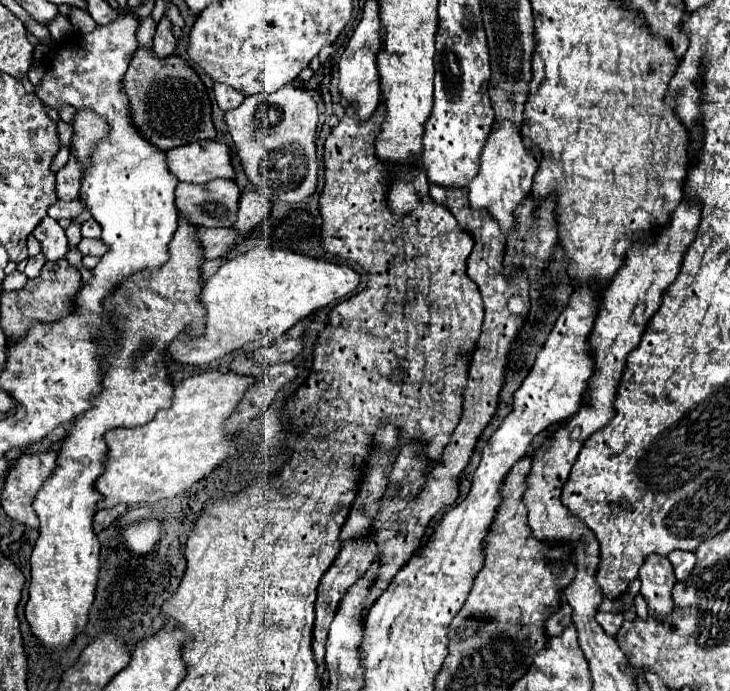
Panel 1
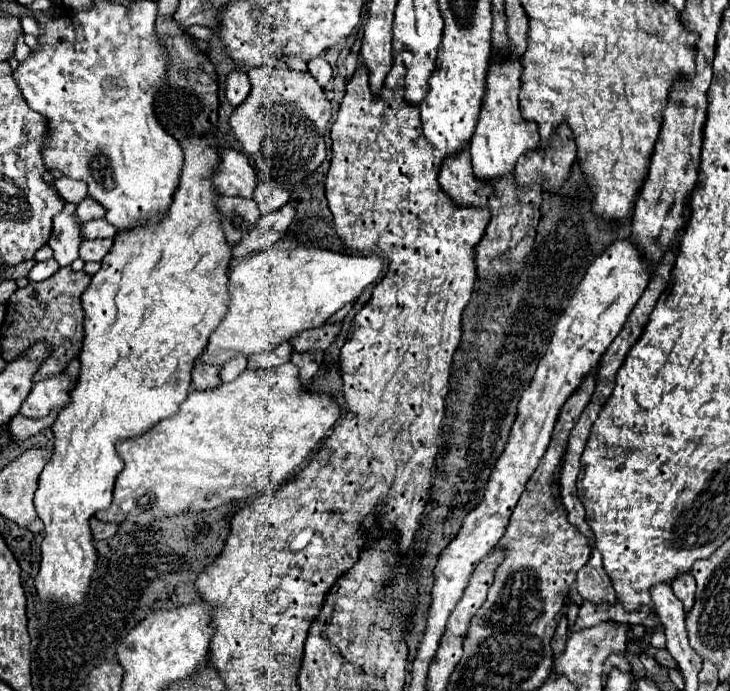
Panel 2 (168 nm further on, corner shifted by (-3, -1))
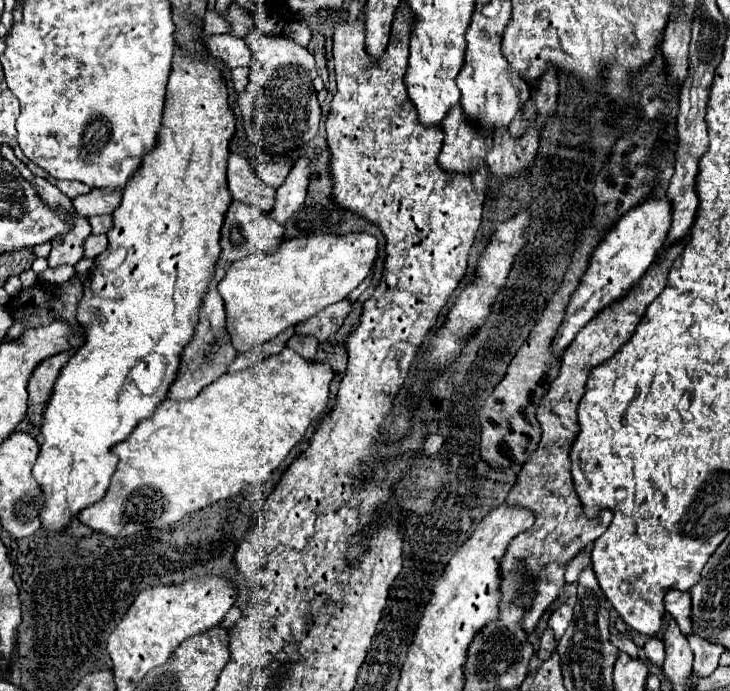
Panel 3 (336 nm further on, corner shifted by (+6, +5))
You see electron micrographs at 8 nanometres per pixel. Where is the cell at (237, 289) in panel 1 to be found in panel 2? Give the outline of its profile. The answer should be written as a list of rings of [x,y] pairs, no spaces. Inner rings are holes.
[[[296,246],[293,249],[268,249],[257,252],[233,266],[229,272],[229,310],[223,318],[223,324],[209,336],[209,344],[203,352],[205,364],[223,364],[237,354],[251,356],[263,350],[275,350],[281,342],[289,340],[291,336],[307,330],[319,328],[331,318],[339,308],[357,300],[361,292],[379,278],[383,270],[383,258],[375,256],[361,256],[361,254],[341,254],[331,250],[317,250],[309,246]]]

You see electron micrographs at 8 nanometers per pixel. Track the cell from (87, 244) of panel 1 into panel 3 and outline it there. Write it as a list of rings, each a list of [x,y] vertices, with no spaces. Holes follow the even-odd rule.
[[[90,234],[86,238],[86,244],[84,244],[84,252],[86,252],[86,258],[96,258],[98,254],[102,254],[104,250],[108,248],[108,236],[106,234]]]

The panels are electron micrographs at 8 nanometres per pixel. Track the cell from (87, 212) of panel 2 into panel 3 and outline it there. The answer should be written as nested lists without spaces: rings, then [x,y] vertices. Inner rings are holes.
[[[94,188],[86,196],[78,196],[72,200],[76,212],[84,218],[98,216],[98,214],[112,214],[122,200],[120,190],[108,190],[108,188]]]

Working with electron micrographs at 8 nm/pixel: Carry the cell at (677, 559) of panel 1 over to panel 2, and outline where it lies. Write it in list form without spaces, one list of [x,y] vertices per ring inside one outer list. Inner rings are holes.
[[[683,572],[683,574],[677,574],[671,582],[673,586],[673,592],[675,596],[683,602],[685,610],[691,610],[693,606],[693,598],[695,598],[695,578],[691,572]]]

